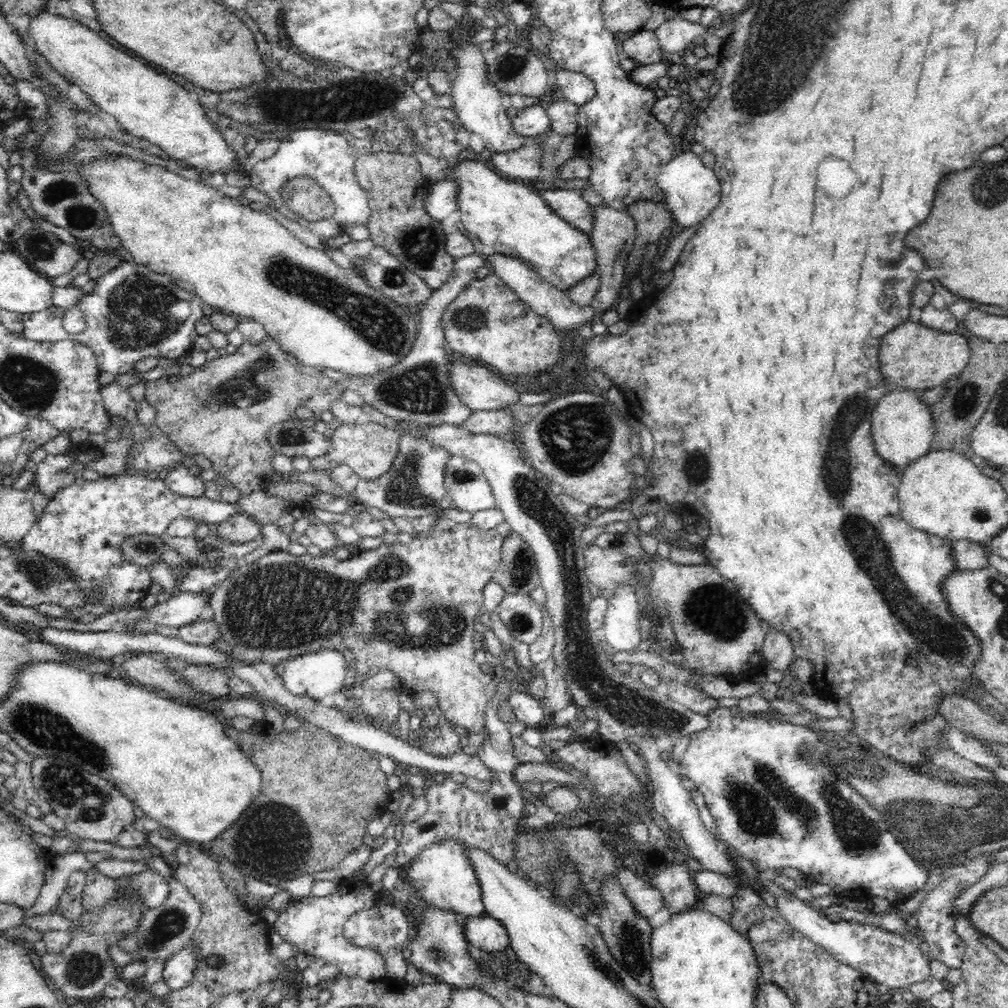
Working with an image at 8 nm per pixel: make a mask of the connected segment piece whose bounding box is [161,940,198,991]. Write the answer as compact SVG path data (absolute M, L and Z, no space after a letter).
M191 940L190 946L170 956L165 962L161 980L164 980L170 990L180 990L192 980L195 971L196 952L198 949Z

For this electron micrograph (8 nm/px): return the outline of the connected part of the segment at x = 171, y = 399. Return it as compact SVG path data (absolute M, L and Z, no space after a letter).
M266 336L263 342L259 344L249 344L244 342L242 346L238 348L235 354L227 355L224 357L214 358L214 360L208 360L203 366L195 368L194 372L189 376L163 376L158 380L146 382L146 396L145 400L156 410L155 425L173 442L173 445L185 455L189 455L190 458L197 454L202 454L206 459L212 463L212 470L217 472L221 478L224 478L236 487L241 495L246 496L251 492L257 490L265 490L266 484L271 482L271 479L275 477L276 470L272 466L272 460L276 456L274 447L267 441L267 432L274 426L274 424L280 424L281 422L296 419L301 423L312 427L318 420L321 419L321 414L330 409L330 406L337 401L341 400L342 394L345 391L345 386L341 382L335 382L322 374L322 369L318 367L310 367L300 363L292 354L285 352L277 343L274 338Z

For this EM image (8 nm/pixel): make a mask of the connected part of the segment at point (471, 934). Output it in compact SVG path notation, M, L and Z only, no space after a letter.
M488 914L467 917L464 930L468 943L486 953L493 954L510 948L510 937L505 926Z

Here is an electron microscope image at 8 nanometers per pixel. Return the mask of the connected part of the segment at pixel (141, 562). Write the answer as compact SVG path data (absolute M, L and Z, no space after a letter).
M132 534L120 542L120 551L124 559L133 565L147 567L163 560L162 554L168 546L159 535Z

